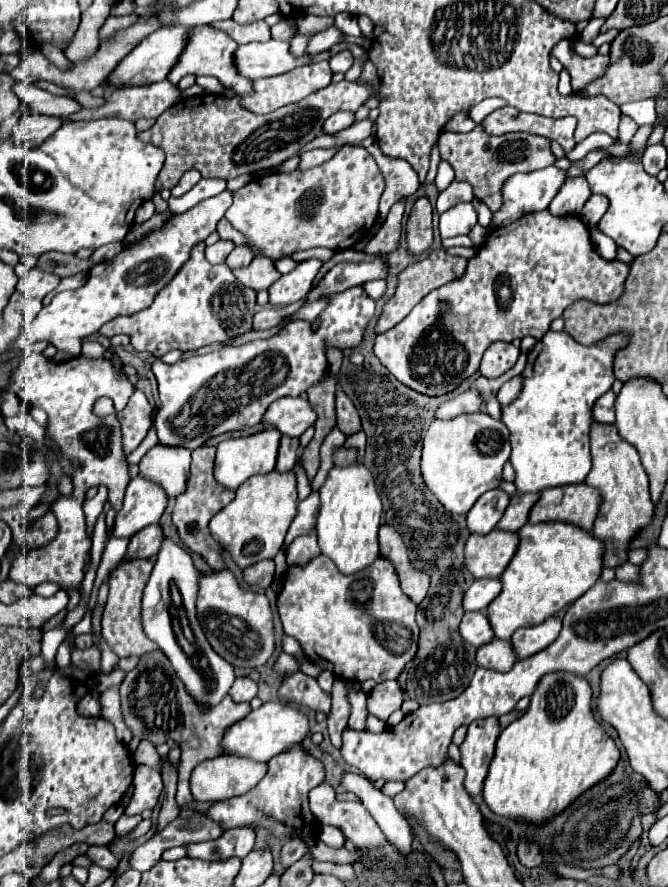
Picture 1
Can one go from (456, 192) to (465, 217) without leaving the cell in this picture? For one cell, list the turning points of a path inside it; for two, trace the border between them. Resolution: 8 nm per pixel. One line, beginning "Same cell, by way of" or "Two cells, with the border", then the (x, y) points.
Two cells, with the border (441, 215), (445, 213), (447, 209), (450, 209), (450, 206), (455, 206), (462, 202), (471, 202)

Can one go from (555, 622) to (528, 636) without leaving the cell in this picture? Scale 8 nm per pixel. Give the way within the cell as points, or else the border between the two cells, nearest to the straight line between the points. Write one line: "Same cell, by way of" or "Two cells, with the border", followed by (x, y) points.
Same cell, by way of (541, 631)

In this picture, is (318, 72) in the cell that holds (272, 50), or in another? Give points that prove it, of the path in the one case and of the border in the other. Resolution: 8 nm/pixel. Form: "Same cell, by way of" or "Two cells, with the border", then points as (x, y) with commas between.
Two cells, with the border (254, 81), (258, 79), (282, 75), (284, 72), (292, 71), (297, 67), (308, 65), (311, 62)

